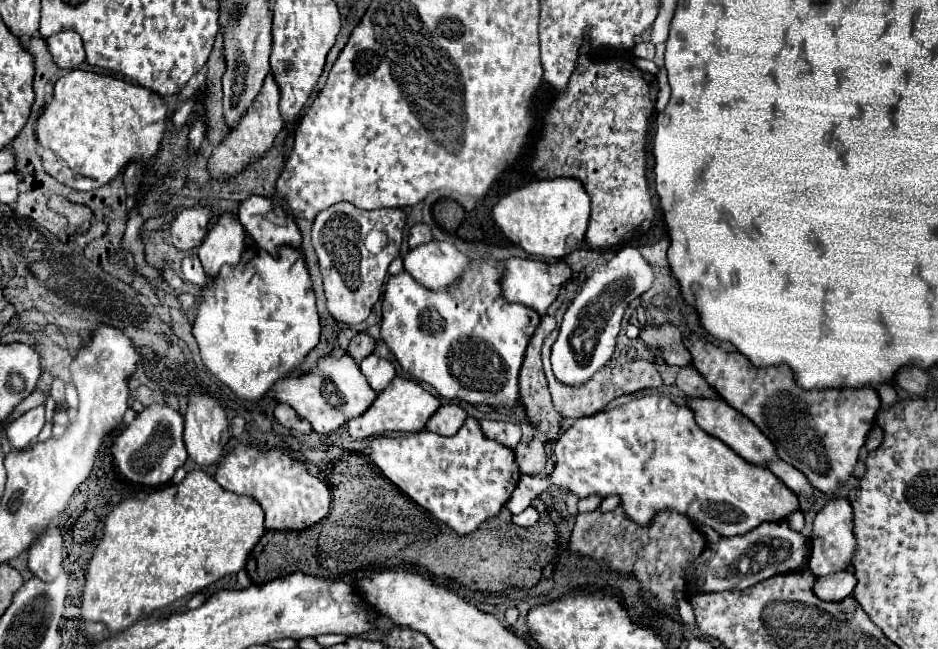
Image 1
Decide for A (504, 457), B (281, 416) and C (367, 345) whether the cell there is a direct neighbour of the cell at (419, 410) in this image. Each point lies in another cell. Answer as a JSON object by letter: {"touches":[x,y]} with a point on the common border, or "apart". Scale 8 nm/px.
{"A":{"touches":[396,433]},"B":"apart","C":"apart"}

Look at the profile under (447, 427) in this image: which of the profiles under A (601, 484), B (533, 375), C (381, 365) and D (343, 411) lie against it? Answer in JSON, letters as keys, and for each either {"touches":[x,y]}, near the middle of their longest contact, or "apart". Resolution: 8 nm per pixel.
{"A":"apart","B":"apart","C":"apart","D":"apart"}

